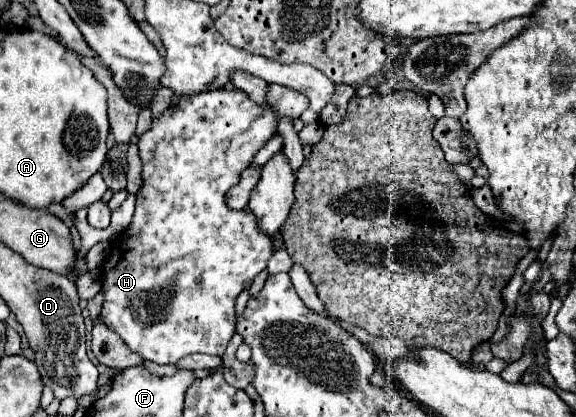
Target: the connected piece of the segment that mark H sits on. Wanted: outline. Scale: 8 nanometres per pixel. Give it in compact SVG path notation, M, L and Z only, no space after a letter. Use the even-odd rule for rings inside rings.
M271 84L267 90L267 102L263 102L263 106L259 106L259 102L251 102L251 98L247 98L245 90L211 90L211 92L203 92L191 98L181 98L177 102L175 112L163 112L163 116L159 120L153 120L149 132L145 132L143 136L139 136L139 156L143 160L143 188L137 192L137 206L135 206L135 214L133 214L133 222L129 224L127 230L123 230L119 236L115 236L111 240L111 254L103 266L103 274L101 274L101 286L105 292L105 302L103 302L103 318L105 322L121 336L121 340L135 352L139 354L143 360L151 360L155 364L177 364L183 356L195 354L195 352L205 352L205 354L217 354L221 356L225 352L227 342L231 340L231 336L235 334L235 300L237 296L251 286L253 278L265 270L271 254L273 254L273 246L271 240L261 234L261 230L257 228L257 218L251 212L235 212L229 210L225 206L225 194L239 182L243 170L247 170L255 158L255 154L265 146L265 142L277 134L277 122L279 118L299 118L309 106L309 98L297 90L291 90L287 86L275 86Z

